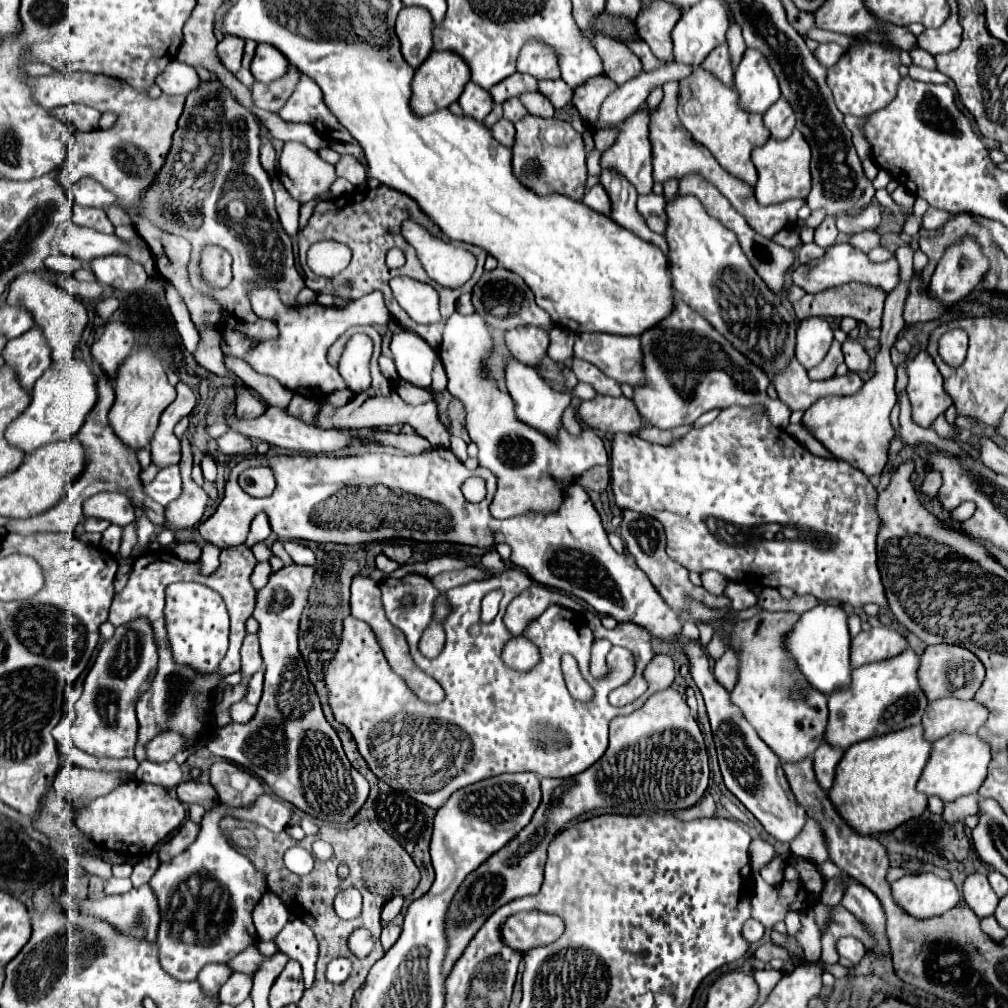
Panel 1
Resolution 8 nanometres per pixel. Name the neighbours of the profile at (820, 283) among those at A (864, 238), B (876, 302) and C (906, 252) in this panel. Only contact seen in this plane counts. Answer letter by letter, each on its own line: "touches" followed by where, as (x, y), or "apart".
A: touches (857, 247)
B: touches (848, 283)
C: touches (899, 269)

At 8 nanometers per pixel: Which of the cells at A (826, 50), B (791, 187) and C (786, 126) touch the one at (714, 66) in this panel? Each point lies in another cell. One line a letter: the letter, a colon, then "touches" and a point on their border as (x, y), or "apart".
A: apart
B: apart
C: apart

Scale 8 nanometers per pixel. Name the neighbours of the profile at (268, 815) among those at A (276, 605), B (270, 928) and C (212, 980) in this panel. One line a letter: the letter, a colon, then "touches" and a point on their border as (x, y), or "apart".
A: touches (281, 798)
B: touches (253, 920)
C: touches (206, 965)

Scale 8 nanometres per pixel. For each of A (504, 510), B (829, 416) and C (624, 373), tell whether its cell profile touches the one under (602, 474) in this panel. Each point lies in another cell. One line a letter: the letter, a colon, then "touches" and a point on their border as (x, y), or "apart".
A: touches (589, 468)
B: apart
C: apart

